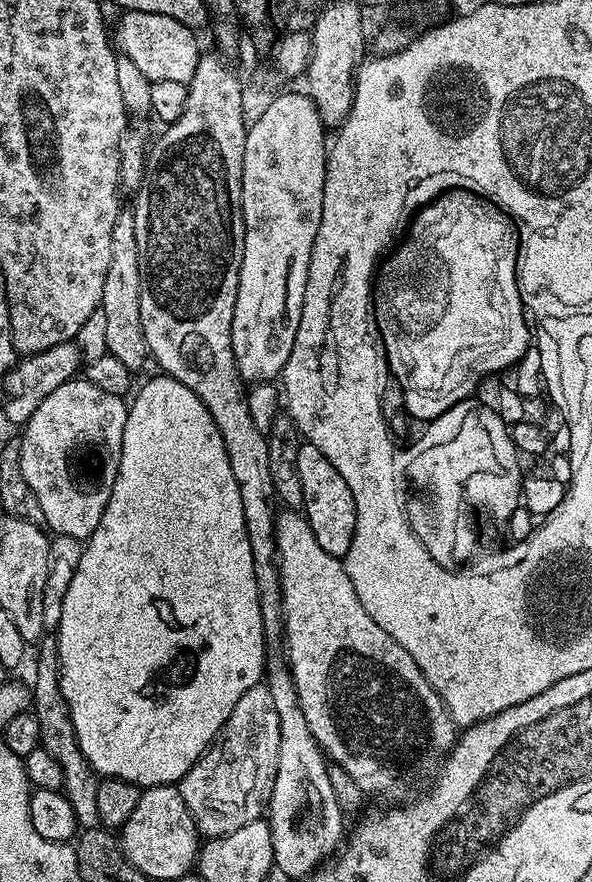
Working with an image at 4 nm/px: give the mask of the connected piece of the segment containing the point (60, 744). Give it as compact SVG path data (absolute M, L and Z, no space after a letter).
M48 634L39 641L40 657L36 660L36 677L30 680L32 690L31 712L38 718L40 727L40 747L62 766L62 789L64 796L74 806L74 818L81 829L95 828L100 824L98 818L98 786L100 780L95 770L86 762L82 754L82 746L78 746L78 738L74 730L74 722L70 718L70 710L60 685L60 655L55 635Z

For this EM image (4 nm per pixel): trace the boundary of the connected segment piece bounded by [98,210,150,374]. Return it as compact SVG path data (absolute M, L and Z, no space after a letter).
M121 210L116 215L114 234L110 238L110 266L106 270L106 286L102 286L102 298L98 311L106 314L106 346L108 355L122 362L133 374L139 373L144 363L149 363L146 334L142 334L142 310L140 309L140 259L138 238L134 234L134 218L131 211Z

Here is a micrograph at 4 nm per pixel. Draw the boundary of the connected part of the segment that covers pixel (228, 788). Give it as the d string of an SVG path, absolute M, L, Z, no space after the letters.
M261 682L250 686L238 706L230 710L230 718L222 726L209 748L190 766L190 770L180 779L179 790L190 814L194 818L201 837L225 836L234 830L242 830L246 822L254 822L265 815L266 805L274 790L274 778L278 774L278 745L282 743L282 733L278 727L278 713L268 689L267 683Z

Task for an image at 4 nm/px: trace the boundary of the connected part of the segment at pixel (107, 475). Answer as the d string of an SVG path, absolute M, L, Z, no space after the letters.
M73 378L66 381L54 394L46 394L42 402L38 405L38 410L30 414L30 418L22 426L24 432L18 437L20 445L20 461L22 462L22 478L26 478L26 486L34 490L39 504L42 505L42 514L44 515L45 525L58 536L69 536L78 538L82 542L87 541L89 536L94 534L98 522L102 522L102 510L106 510L106 502L110 502L110 490L114 490L114 478L118 478L118 462L122 458L122 430L126 430L126 414L128 413L128 404L121 397L114 394L106 394L106 390L98 390L87 378Z

